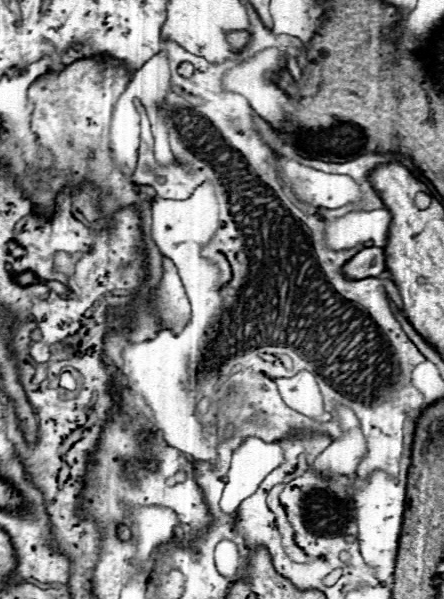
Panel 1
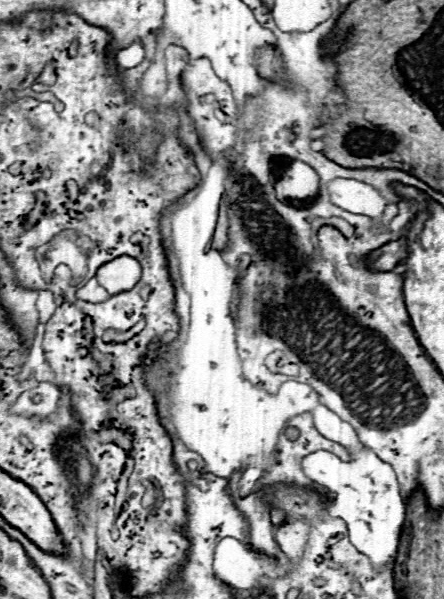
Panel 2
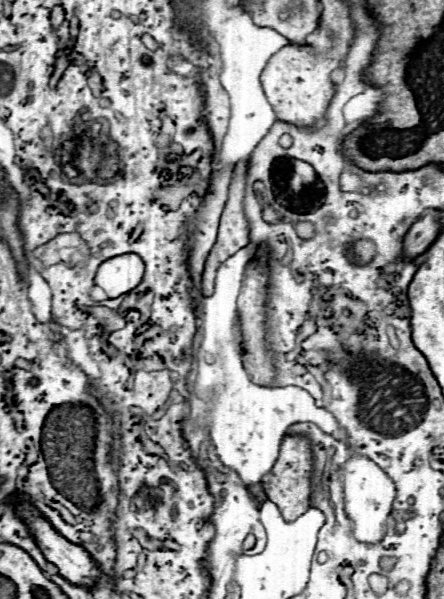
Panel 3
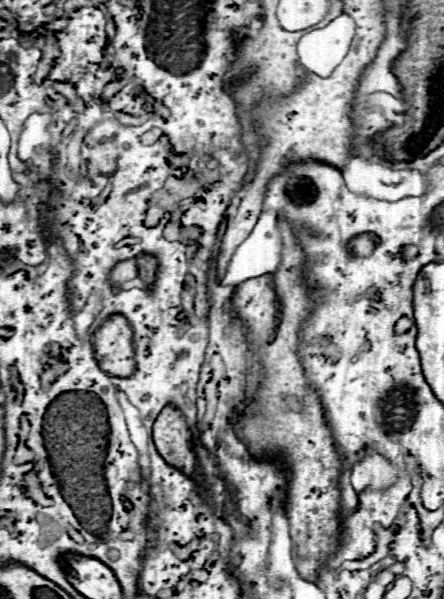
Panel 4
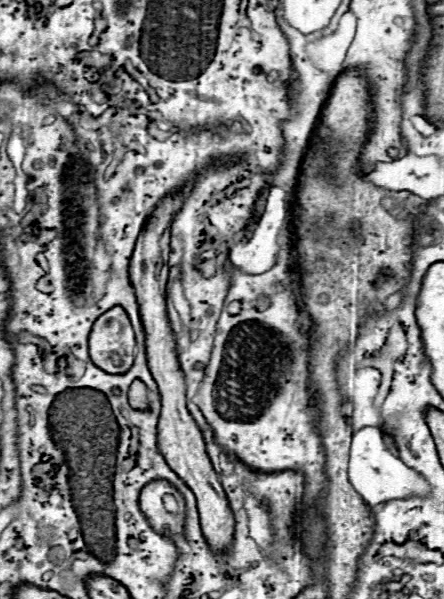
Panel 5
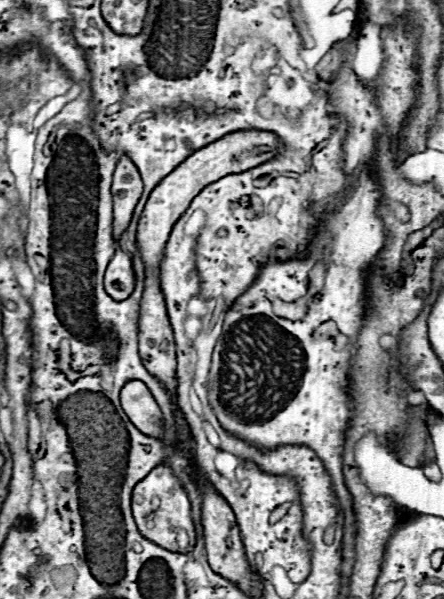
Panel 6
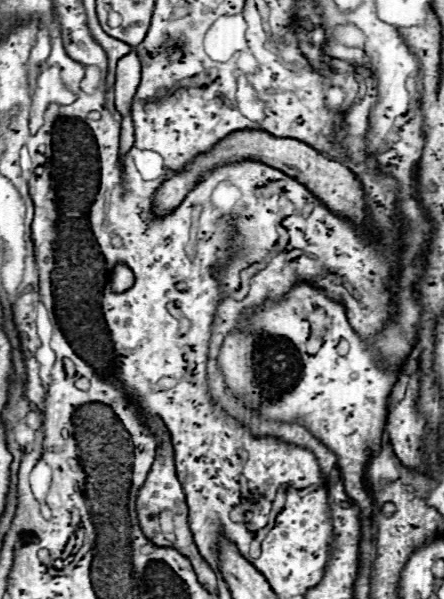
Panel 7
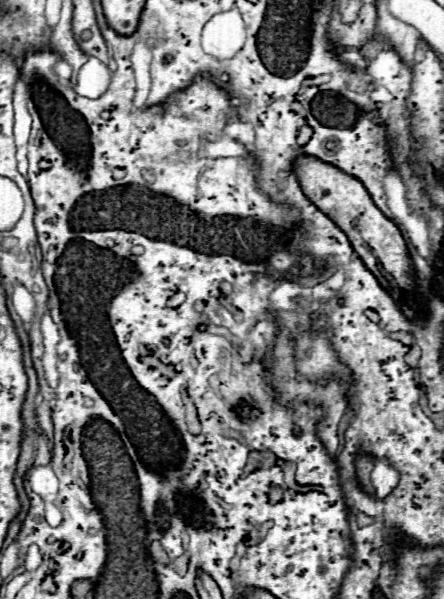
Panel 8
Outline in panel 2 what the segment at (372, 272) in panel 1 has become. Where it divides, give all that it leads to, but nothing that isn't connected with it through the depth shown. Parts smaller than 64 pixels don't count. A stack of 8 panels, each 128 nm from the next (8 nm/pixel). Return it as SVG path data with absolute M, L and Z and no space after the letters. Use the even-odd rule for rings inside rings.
M398 238L394 242L388 242L376 250L372 250L366 256L366 264L370 270L394 270L402 260L406 258L406 238Z

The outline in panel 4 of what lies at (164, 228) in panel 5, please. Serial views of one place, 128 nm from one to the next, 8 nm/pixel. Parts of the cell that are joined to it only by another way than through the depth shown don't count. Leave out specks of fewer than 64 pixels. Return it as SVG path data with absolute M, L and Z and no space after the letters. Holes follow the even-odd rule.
M138 256L138 268L140 268L140 278L144 278L148 284L154 282L154 270L156 270L156 260L152 256ZM166 406L162 414L156 418L154 444L168 464L174 464L192 480L200 480L190 444L190 430L186 426L184 416L176 408Z

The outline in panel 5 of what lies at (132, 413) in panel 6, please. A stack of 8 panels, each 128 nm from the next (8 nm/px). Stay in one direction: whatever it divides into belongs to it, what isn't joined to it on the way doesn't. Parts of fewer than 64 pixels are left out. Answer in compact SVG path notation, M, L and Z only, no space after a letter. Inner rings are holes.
M134 380L130 386L130 406L136 410L146 410L148 408L148 396L146 396L146 386L140 380Z

